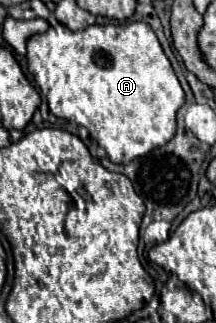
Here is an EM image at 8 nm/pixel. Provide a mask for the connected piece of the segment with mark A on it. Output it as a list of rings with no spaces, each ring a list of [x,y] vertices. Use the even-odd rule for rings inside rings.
[[[145,22],[127,24],[95,24],[85,30],[71,32],[65,26],[49,28],[45,34],[37,34],[27,42],[29,72],[33,74],[39,90],[49,102],[49,110],[57,118],[65,118],[85,126],[91,138],[105,148],[107,156],[115,164],[127,164],[151,150],[167,144],[177,130],[175,114],[185,102],[185,92],[165,56],[155,32]]]

